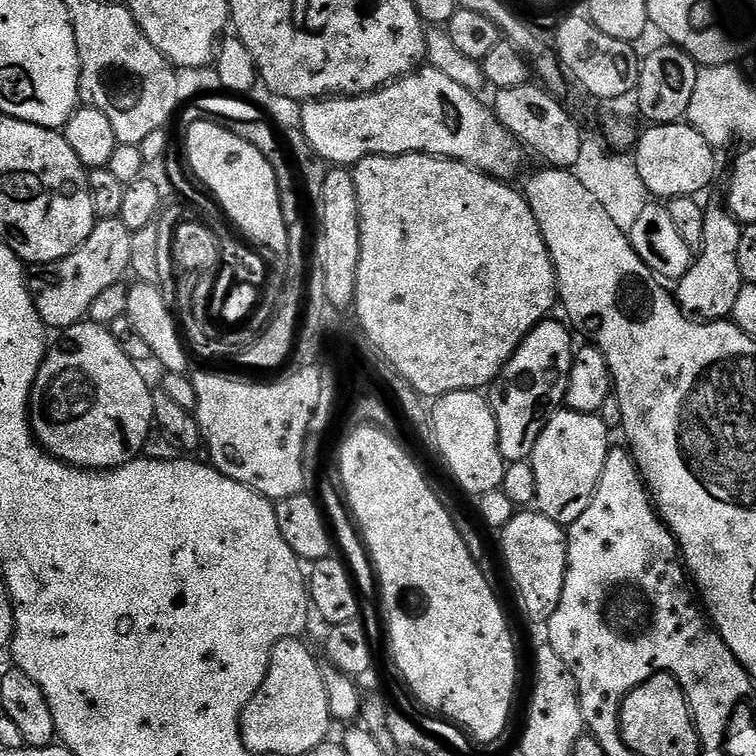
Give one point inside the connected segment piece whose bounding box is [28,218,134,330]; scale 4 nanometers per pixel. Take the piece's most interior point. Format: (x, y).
(63, 292)

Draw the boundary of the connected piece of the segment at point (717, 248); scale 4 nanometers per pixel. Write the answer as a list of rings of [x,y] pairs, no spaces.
[[[723,199],[716,200],[704,208],[704,225],[702,226],[702,242],[698,249],[698,257],[693,259],[692,268],[675,285],[676,303],[689,318],[700,322],[728,320],[734,310],[734,302],[738,302],[740,289],[744,287],[744,279],[738,270],[738,240],[742,225],[728,211]]]

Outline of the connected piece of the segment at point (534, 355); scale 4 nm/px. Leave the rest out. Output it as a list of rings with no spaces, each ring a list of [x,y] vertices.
[[[545,318],[537,324],[490,388],[492,413],[498,426],[498,446],[502,458],[508,464],[516,464],[519,460],[531,457],[548,419],[565,407],[568,398],[574,332],[563,319],[552,319]]]

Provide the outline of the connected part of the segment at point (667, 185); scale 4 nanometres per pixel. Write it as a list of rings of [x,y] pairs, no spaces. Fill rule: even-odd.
[[[687,122],[657,124],[641,131],[634,149],[634,165],[642,182],[656,198],[677,196],[699,197],[712,184],[716,176],[717,153],[708,145],[706,138],[698,134]]]

